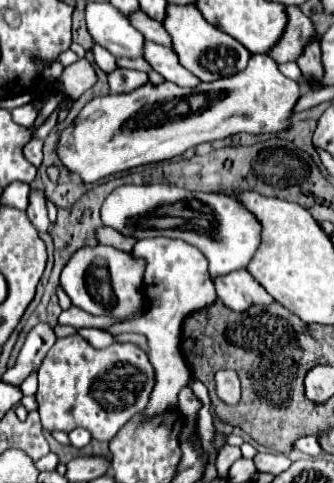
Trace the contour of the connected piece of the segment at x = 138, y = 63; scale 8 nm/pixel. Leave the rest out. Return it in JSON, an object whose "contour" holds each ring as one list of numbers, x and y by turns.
{"contour":[[131,58,131,60,117,60,119,66,123,68,133,68,133,70,143,70,143,72,151,72,153,68,149,66,149,62,145,58]]}

